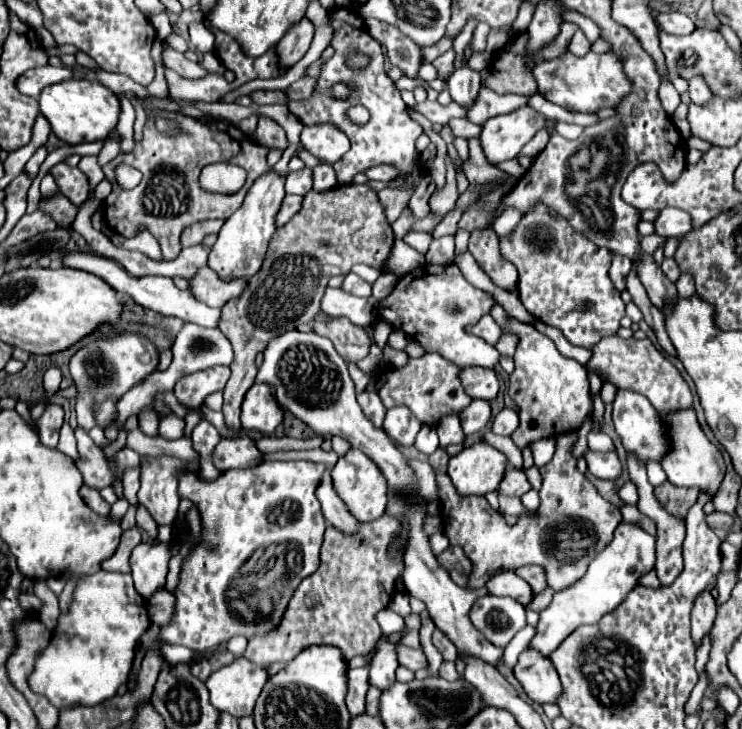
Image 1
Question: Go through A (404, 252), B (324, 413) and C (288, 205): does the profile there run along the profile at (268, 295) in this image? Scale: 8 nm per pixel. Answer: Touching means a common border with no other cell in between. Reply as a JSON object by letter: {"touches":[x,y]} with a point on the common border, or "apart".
{"A":{"touches":[390,255]},"B":{"touches":[277,336]},"C":{"touches":[293,214]}}

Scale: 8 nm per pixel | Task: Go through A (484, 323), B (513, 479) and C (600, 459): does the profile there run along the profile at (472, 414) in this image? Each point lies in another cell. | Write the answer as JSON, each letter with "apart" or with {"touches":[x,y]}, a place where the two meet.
{"A":"apart","B":"apart","C":"apart"}

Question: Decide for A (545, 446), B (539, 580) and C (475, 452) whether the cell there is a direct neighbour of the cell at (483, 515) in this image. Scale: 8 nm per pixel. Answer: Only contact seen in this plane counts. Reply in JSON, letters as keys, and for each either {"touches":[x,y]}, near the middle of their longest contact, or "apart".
{"A":{"touches":[554,452]},"B":{"touches":[540,566]},"C":{"touches":[455,488]}}

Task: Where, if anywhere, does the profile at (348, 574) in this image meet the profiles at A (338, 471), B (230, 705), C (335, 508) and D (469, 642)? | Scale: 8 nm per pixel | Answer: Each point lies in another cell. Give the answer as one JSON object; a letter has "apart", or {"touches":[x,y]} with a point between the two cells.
{"A":{"touches":[373,520]},"B":{"touches":[253,662]},"C":{"touches":[344,533]},"D":{"touches":[402,569]}}

